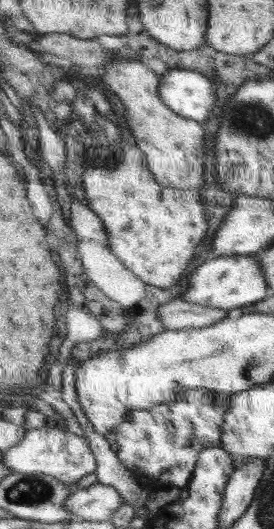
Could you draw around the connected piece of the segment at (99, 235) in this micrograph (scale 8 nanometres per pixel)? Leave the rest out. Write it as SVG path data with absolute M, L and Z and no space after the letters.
M74 200L71 204L68 226L78 240L90 240L107 246L107 234L102 219L78 200Z

